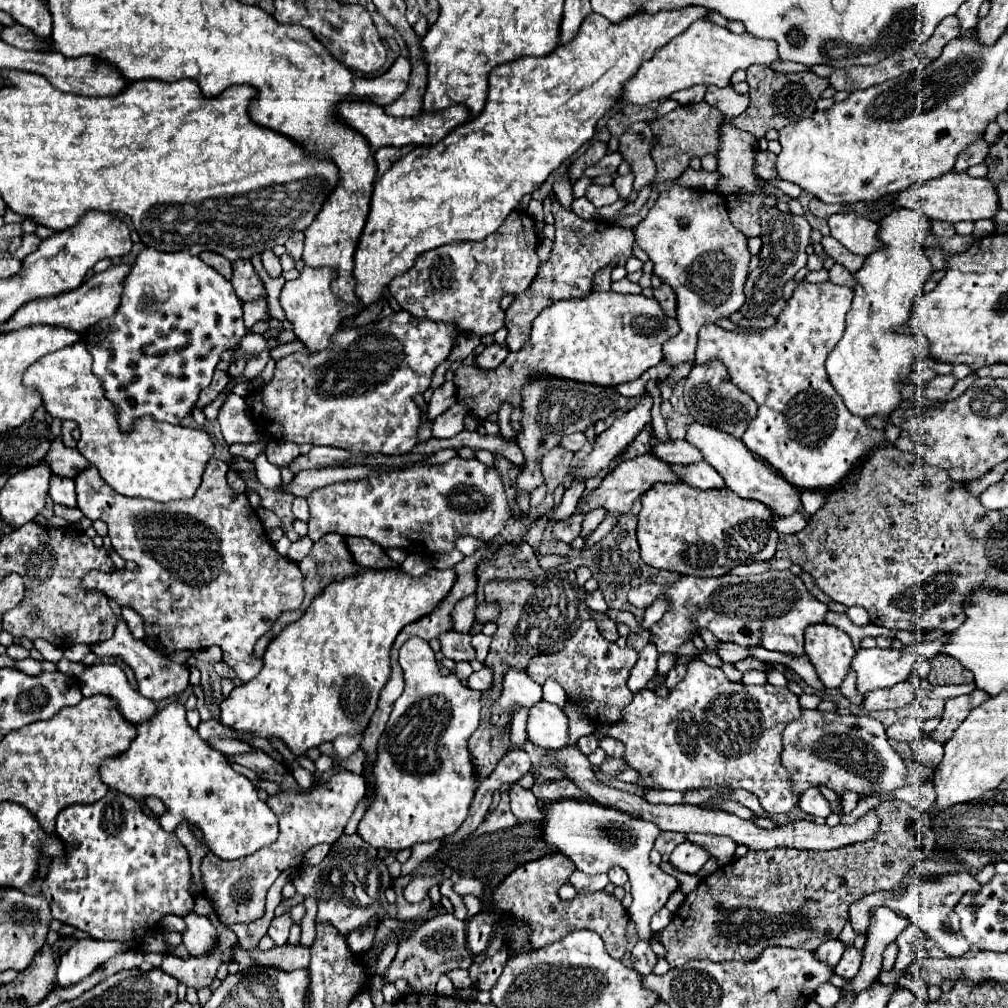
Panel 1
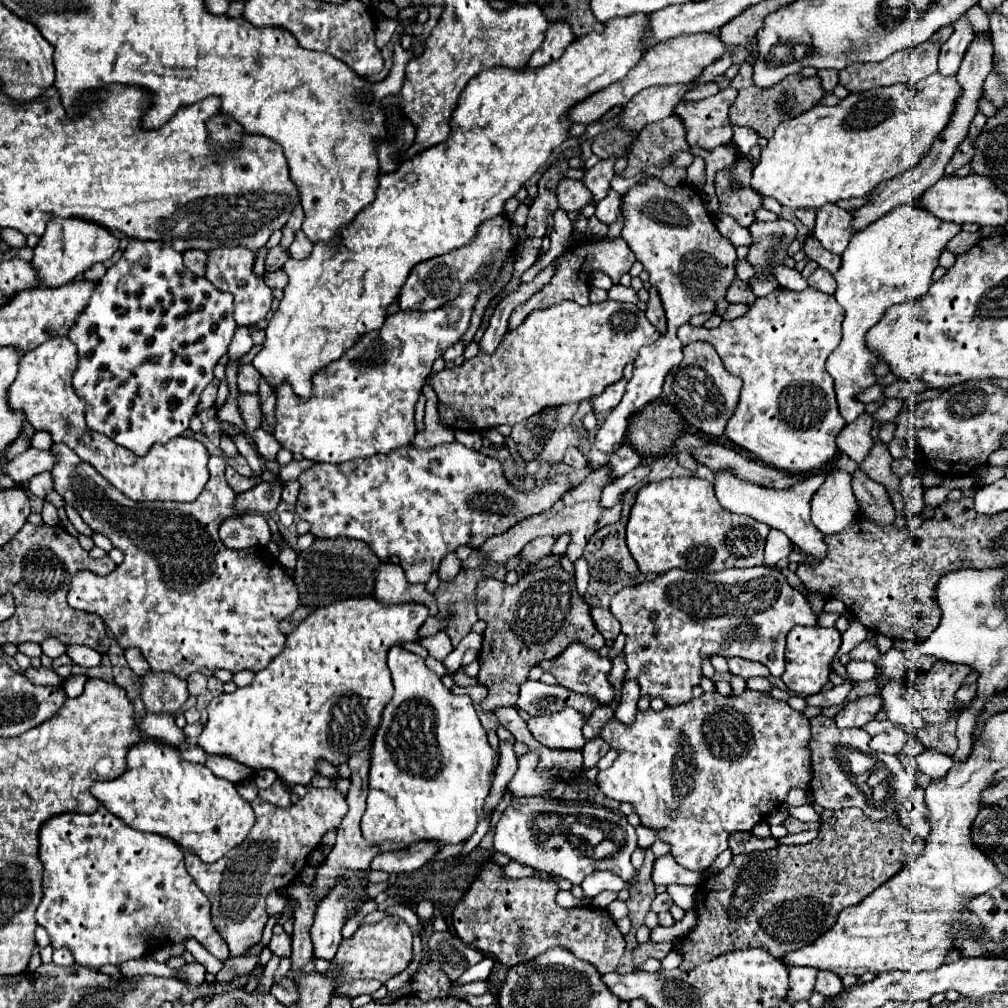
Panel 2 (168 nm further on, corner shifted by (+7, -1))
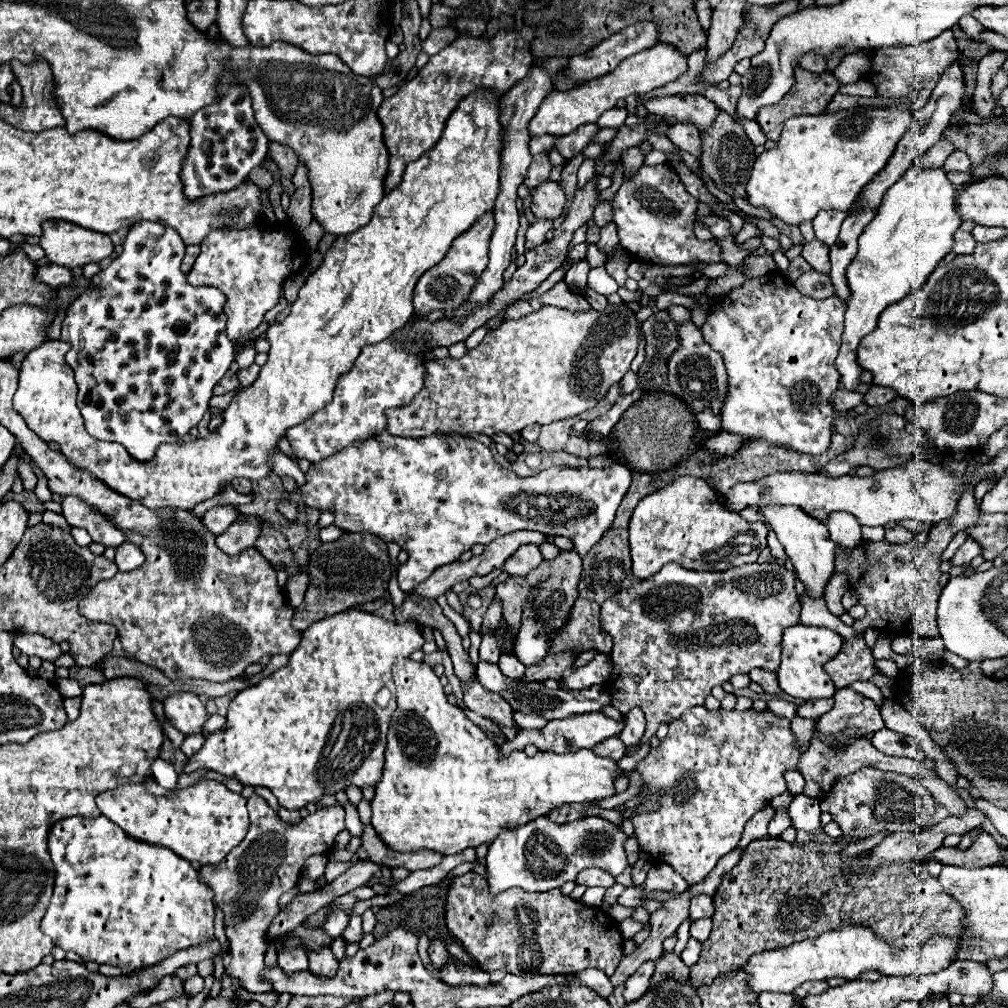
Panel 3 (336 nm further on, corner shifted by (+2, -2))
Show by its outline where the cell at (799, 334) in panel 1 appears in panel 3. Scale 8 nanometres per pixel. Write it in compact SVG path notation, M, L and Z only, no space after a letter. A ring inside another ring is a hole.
M771 272L763 278L747 280L741 288L731 290L721 298L719 310L709 314L701 328L709 346L721 352L729 376L729 396L721 410L723 430L743 436L745 440L763 438L773 446L791 448L801 454L819 456L829 450L833 434L835 408L831 396L839 388L839 372L835 358L841 346L843 316L847 306L837 298L813 300L803 296L783 276Z

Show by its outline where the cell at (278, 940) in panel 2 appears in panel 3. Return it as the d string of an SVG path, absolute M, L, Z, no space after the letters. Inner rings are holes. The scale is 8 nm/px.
M297 946L297 948L281 948L279 952L279 966L285 970L285 972L295 972L295 970L305 970L307 968L307 950L303 946Z

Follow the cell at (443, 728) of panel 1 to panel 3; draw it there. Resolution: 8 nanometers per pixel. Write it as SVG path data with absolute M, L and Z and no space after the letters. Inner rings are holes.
M399 656L393 664L393 680L397 686L397 710L391 716L391 724L389 724L389 732L387 732L387 748L385 748L385 768L381 774L381 780L375 786L375 798L371 800L371 808L373 808L373 816L371 816L371 824L375 828L375 832L379 834L379 838L391 848L391 850L399 850L399 852L413 852L413 850L433 850L439 854L459 854L461 850L473 846L477 848L483 842L493 842L497 838L497 834L507 826L507 828L515 828L517 824L525 824L537 816L549 814L553 808L561 806L561 804L573 804L573 802L595 802L607 796L615 794L613 788L613 778L619 772L617 764L609 758L599 758L593 754L593 750L577 750L577 752L569 752L569 754L555 754L555 752L543 752L539 750L535 756L527 756L523 750L513 750L509 756L501 754L499 746L477 726L473 724L465 712L459 706L453 706L447 702L443 686L439 682L439 676L433 672L433 668L425 662L415 662L411 658L403 658Z

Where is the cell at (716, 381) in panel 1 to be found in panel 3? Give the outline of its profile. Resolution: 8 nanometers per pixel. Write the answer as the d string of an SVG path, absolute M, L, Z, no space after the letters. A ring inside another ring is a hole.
M685 322L679 326L679 340L681 340L681 346L669 358L669 364L667 364L667 386L671 394L685 400L685 404L689 404L689 408L695 414L709 408L715 416L719 416L729 392L729 380L723 364L723 356L705 342L701 330L691 322Z

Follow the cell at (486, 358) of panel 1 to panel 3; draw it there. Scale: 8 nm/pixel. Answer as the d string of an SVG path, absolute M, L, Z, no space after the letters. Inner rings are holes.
M577 244L575 248L571 248L571 250L569 250L565 264L567 264L567 266L571 266L571 264L575 264L575 262L583 260L583 258L585 258L585 252L587 252L587 244Z

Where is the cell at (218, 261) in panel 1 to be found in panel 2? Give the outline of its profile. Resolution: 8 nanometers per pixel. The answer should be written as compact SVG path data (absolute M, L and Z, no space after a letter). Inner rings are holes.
M188 249L182 253L184 257L184 267L188 271L192 271L194 275L202 277L204 275L204 269L206 269L206 251L200 251L200 249Z

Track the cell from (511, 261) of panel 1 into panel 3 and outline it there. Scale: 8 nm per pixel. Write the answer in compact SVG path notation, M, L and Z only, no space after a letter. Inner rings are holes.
M493 214L481 216L481 220L477 220L477 224L473 224L473 228L469 228L469 232L465 232L465 236L461 236L461 240L457 240L457 244L453 244L453 248L447 252L445 260L441 260L433 268L429 268L419 278L415 292L413 292L413 306L415 306L417 314L427 314L431 310L449 312L467 300L477 276L483 272L483 258L487 258L493 226L495 226Z

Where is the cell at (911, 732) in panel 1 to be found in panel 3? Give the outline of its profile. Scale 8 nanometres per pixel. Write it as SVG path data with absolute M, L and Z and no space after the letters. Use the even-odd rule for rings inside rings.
M883 728L883 730L875 732L873 738L871 738L871 744L887 756L907 756L915 762L923 762L923 758L925 758L921 746L911 736L893 732L889 728Z

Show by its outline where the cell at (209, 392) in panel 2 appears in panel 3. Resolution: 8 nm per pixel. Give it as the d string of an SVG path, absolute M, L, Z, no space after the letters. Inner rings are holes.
M227 372L223 378L221 378L221 382L213 388L213 394L215 396L221 396L221 394L225 394L225 392L231 392L231 390L237 390L239 388L239 380L237 380L237 374L235 372Z

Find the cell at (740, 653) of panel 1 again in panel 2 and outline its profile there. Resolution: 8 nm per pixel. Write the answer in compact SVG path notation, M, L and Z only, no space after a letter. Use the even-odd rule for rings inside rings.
M732 657L728 659L728 667L732 675L738 675L742 679L750 679L750 677L770 677L770 671L766 669L766 665L756 663L756 661L746 661L746 659L738 659Z

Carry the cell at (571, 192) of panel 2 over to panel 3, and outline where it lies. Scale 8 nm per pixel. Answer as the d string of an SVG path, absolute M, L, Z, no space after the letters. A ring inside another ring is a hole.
M543 182L531 202L531 212L535 218L557 218L565 208L565 192L559 182Z

